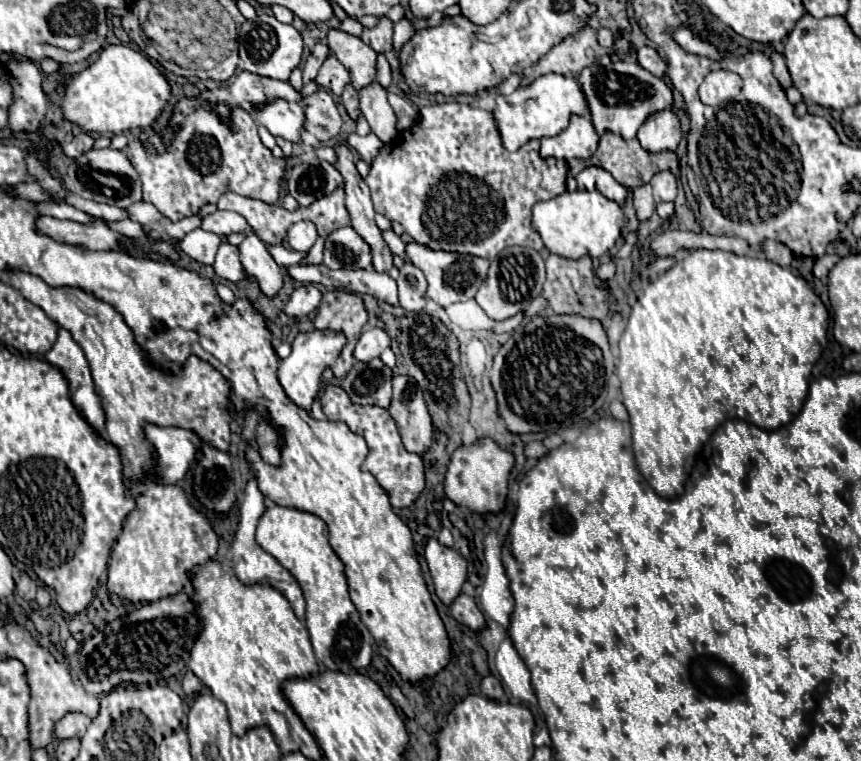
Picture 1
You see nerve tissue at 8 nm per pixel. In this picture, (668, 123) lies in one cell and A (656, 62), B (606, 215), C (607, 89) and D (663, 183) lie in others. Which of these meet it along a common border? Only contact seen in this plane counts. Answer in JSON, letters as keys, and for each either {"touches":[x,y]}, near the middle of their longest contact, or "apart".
{"A":"apart","B":"apart","C":{"touches":[649,116]},"D":"apart"}

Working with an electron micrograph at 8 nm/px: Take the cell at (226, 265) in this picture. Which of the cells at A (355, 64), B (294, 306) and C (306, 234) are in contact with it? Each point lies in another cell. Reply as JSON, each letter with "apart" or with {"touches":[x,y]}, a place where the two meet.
{"A":"apart","B":"apart","C":"apart"}

